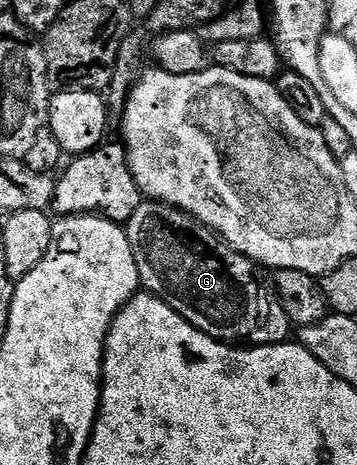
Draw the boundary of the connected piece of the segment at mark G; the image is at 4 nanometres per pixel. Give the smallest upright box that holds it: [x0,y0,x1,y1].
[124,199,292,347]

